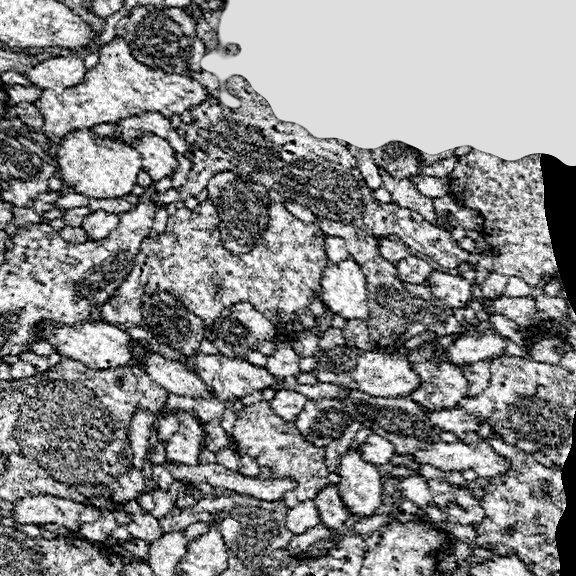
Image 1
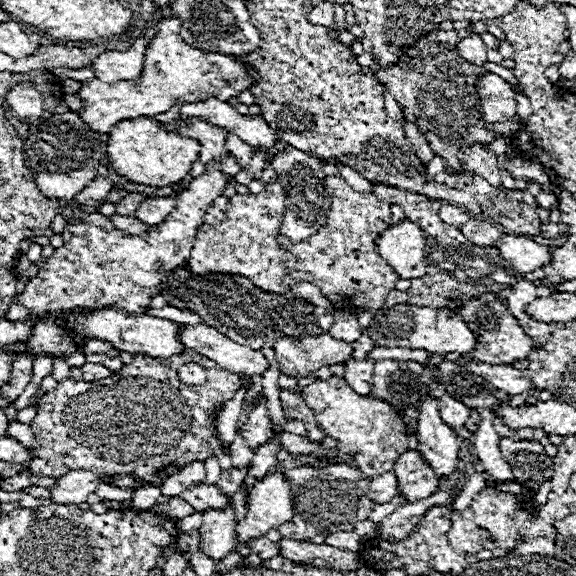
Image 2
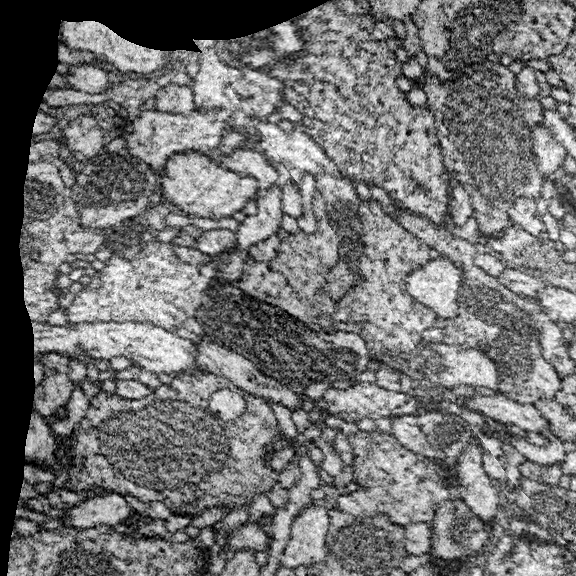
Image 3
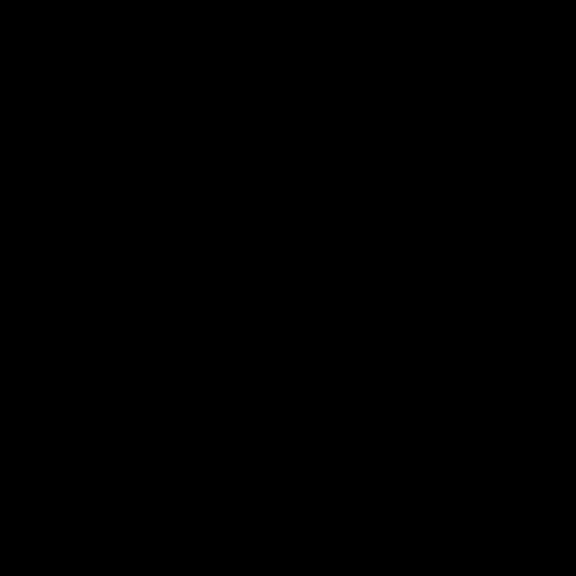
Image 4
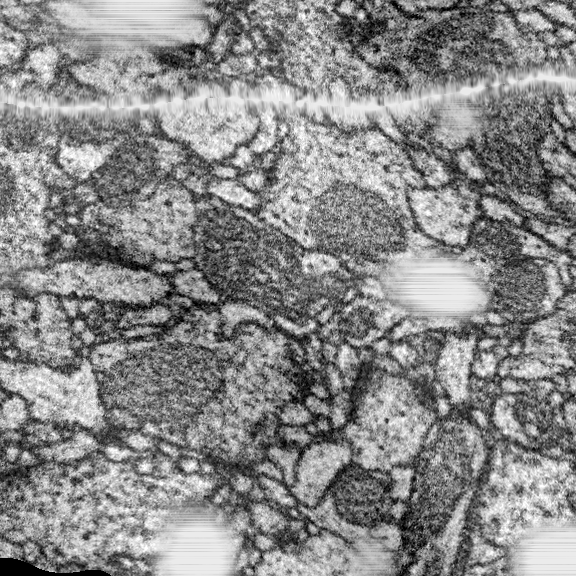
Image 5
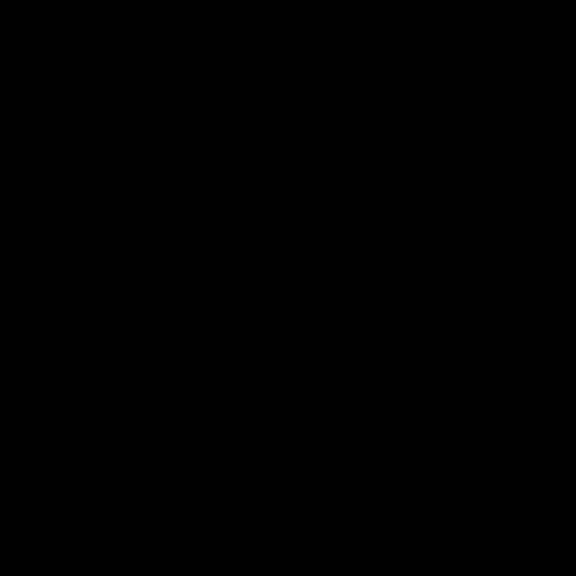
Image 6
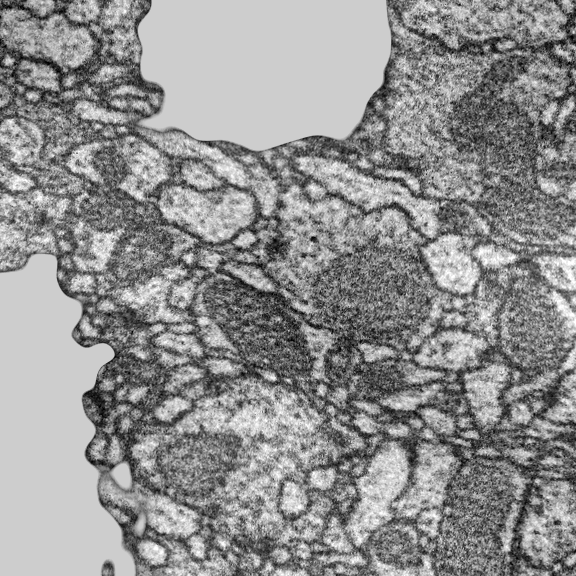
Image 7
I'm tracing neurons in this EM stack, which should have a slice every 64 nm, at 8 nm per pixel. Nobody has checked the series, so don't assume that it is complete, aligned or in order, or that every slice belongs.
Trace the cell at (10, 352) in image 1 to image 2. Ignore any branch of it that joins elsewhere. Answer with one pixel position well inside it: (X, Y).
(99, 267)

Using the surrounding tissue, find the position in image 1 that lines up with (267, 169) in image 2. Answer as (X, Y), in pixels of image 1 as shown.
(202, 184)

